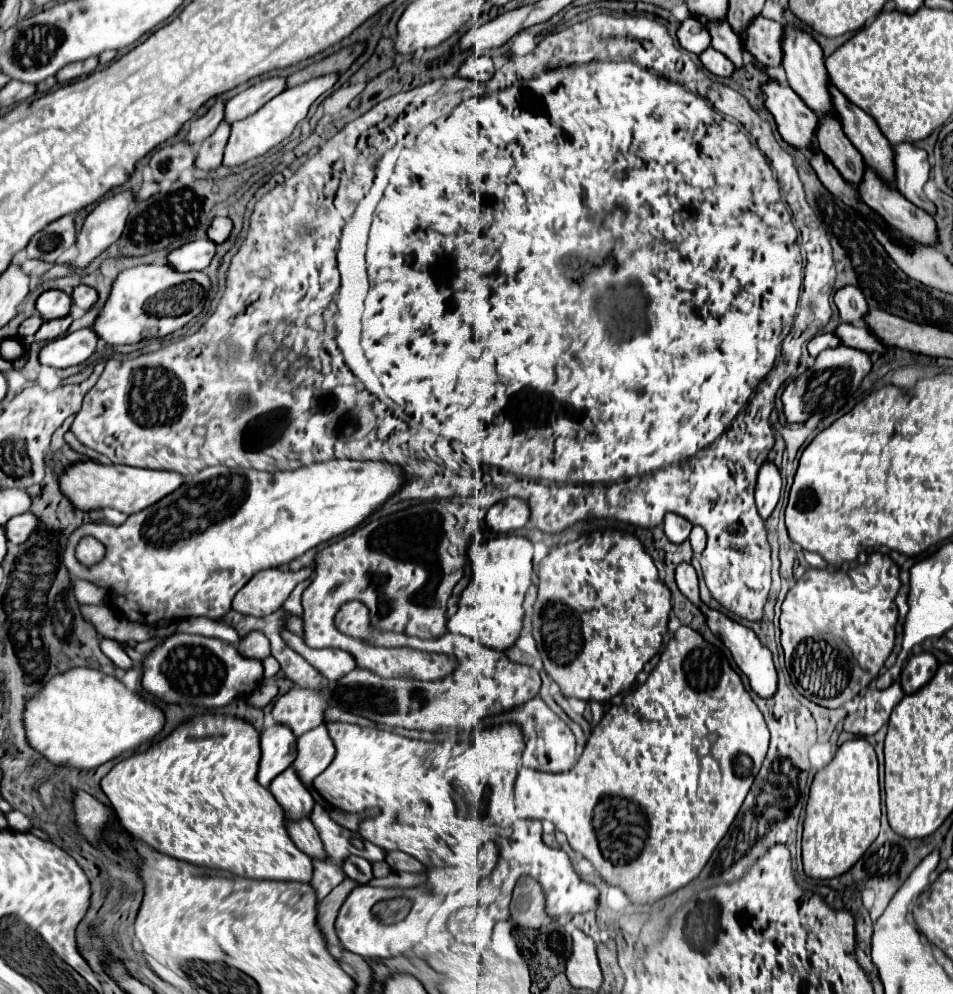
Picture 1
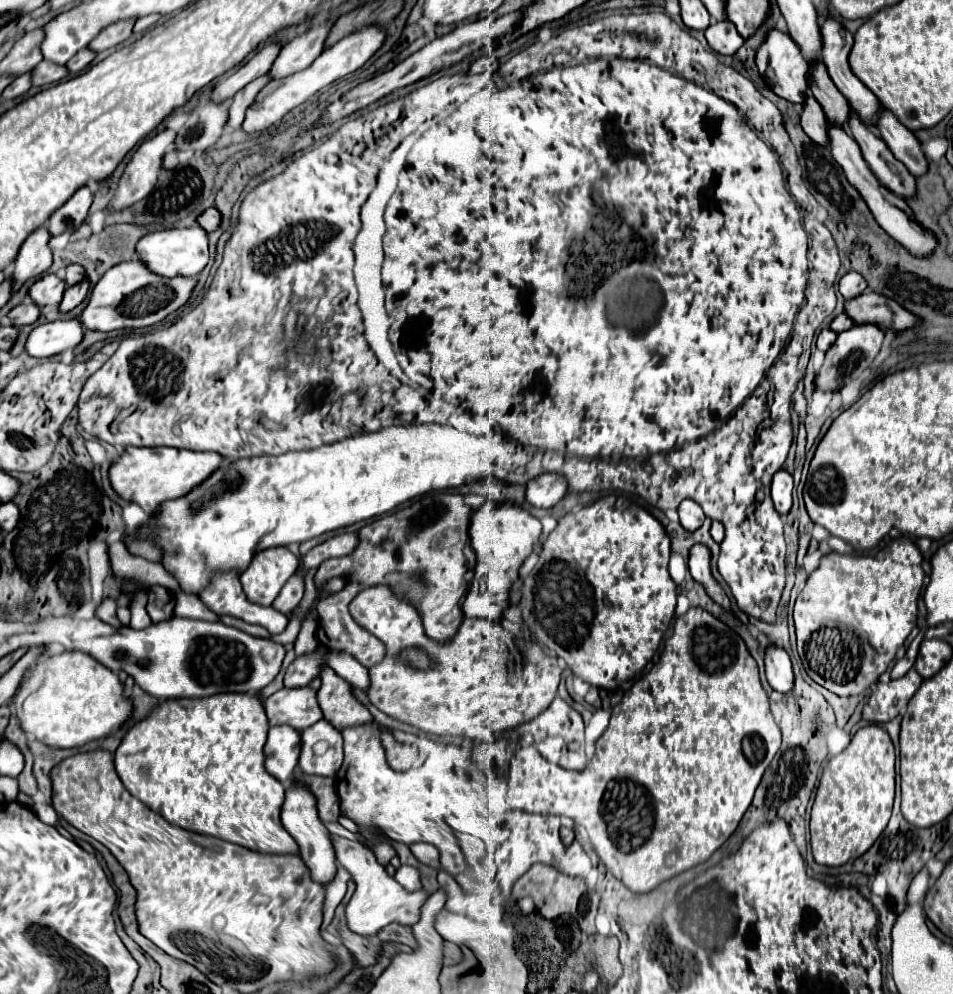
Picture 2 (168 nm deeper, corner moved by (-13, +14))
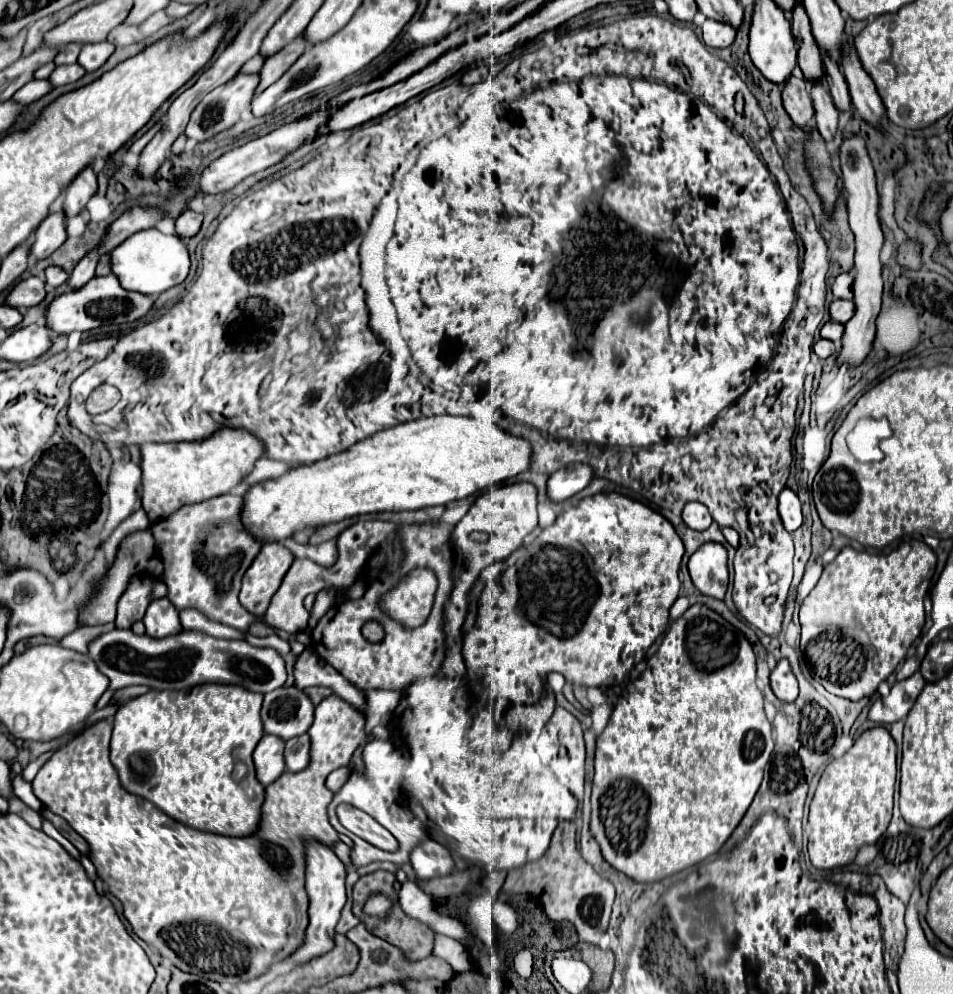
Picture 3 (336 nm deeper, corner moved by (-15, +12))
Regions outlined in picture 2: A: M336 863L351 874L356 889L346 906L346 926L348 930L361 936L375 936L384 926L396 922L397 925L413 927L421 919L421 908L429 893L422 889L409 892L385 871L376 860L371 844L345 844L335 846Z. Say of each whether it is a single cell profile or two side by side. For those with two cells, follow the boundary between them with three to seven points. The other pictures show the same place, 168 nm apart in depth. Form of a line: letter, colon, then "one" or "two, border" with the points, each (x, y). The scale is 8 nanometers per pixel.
A: one

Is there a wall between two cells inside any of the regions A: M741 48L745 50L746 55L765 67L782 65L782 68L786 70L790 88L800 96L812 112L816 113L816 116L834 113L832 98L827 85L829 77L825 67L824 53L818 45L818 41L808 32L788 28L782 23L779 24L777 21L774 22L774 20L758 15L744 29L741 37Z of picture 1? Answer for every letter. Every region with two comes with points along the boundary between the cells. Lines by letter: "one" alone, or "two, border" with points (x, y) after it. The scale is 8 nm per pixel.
A: two, border (784, 26), (780, 41), (782, 52), (781, 64)

